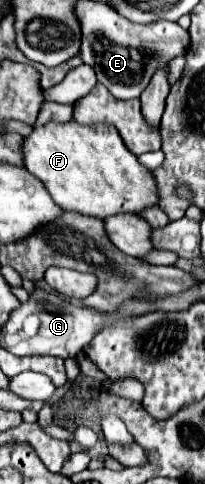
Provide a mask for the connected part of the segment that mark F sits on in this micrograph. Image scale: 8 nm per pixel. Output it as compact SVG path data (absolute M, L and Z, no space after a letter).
M76 120L66 124L48 122L46 126L34 128L34 132L24 138L22 150L26 170L44 182L52 200L62 210L104 220L124 212L142 214L146 208L158 204L154 174L122 144L114 126L88 128Z

